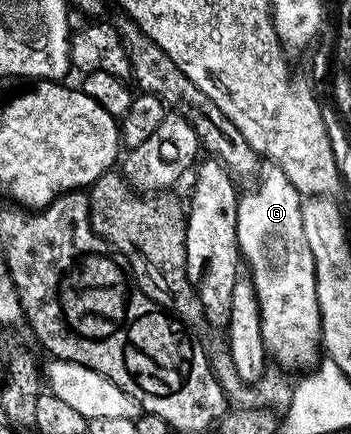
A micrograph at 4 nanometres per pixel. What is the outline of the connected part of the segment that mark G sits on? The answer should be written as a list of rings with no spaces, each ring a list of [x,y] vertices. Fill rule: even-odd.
[[[273,165],[261,168],[257,183],[258,187],[251,186],[249,188],[251,191],[247,195],[245,192],[238,201],[238,216],[236,217],[238,250],[245,266],[246,263],[250,266],[248,278],[254,284],[254,292],[258,298],[262,343],[266,346],[267,356],[273,362],[275,359],[279,363],[275,364],[287,372],[295,373],[294,371],[302,370],[305,372],[313,368],[320,359],[322,314],[318,304],[318,281],[312,249],[308,247],[308,237],[304,235],[304,217],[302,216],[304,196],[291,185],[285,173]]]

